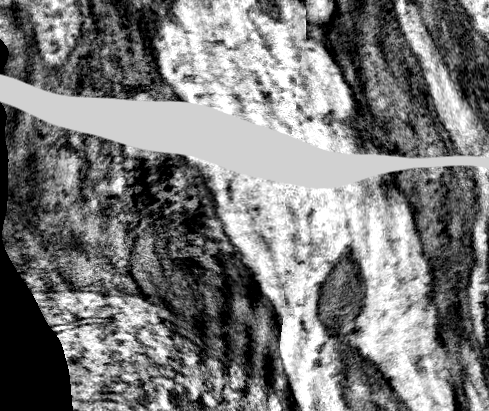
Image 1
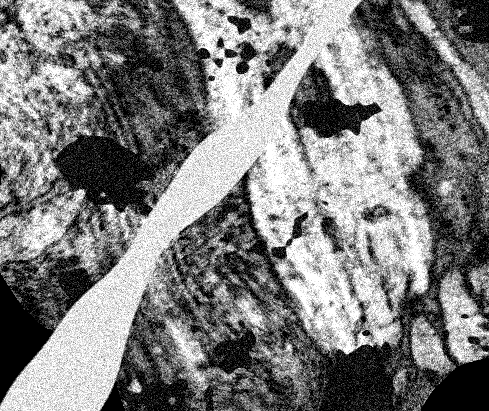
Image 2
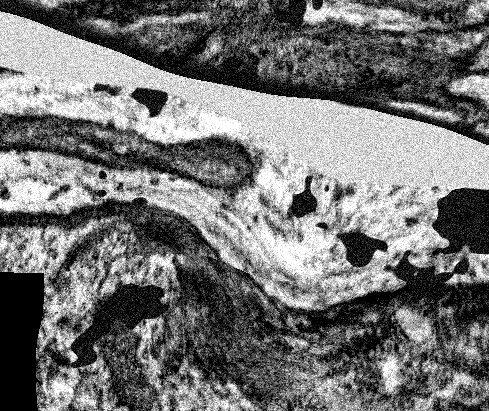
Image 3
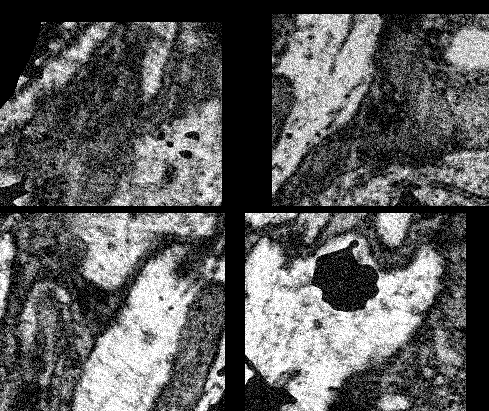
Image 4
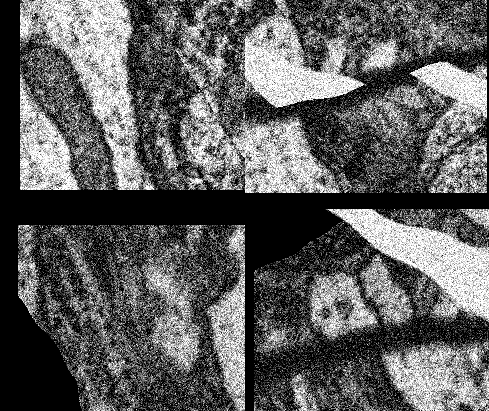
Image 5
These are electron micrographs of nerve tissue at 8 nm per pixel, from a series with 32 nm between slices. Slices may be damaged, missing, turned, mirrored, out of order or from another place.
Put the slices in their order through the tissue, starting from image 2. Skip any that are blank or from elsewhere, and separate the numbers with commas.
2, 1, 3, 5, 4

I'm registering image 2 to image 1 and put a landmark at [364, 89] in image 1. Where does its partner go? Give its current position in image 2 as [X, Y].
[440, 209]

